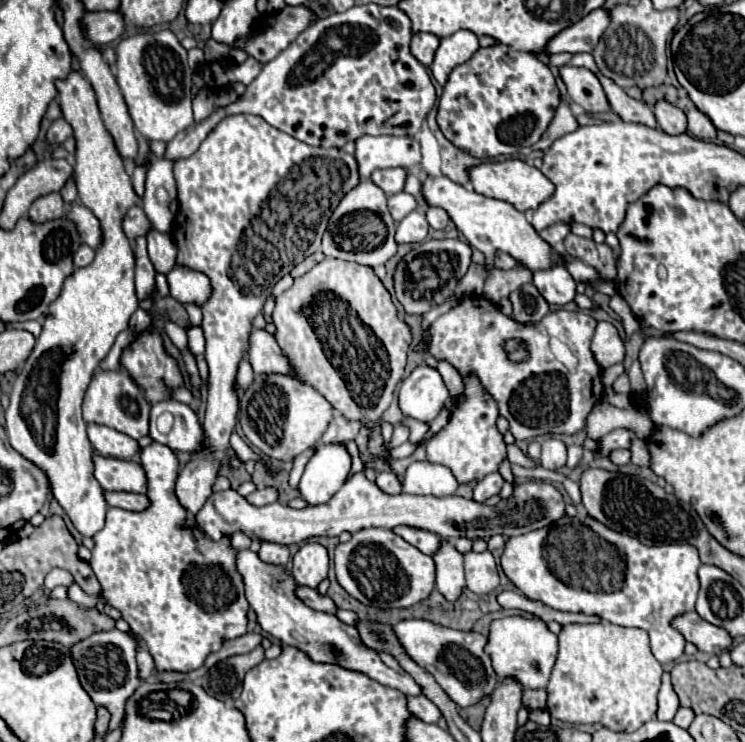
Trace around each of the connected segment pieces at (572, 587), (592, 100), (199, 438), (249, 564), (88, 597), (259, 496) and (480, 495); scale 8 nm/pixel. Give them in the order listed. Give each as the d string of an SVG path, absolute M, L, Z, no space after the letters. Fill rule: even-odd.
M580 514L576 518L564 516L562 522L556 522L550 528L542 528L530 534L508 538L504 544L500 564L508 580L522 594L526 594L532 600L540 600L554 610L598 614L602 620L608 620L612 624L646 630L650 636L652 654L662 666L676 662L676 658L684 654L686 640L682 638L682 634L678 634L678 630L670 626L670 620L676 614L694 610L696 594L700 588L698 576L696 576L700 558L694 546L686 546L686 544L642 546L636 538L630 538L618 532L612 534L610 530L606 530L606 526L594 522L588 514Z
M560 66L560 78L564 80L568 88L568 96L580 104L586 112L596 114L596 112L608 112L608 102L606 94L600 86L600 80L596 74L592 74L586 68L576 68L576 66Z
M162 400L152 404L150 410L150 438L158 444L168 446L174 452L186 452L186 454L198 454L206 448L206 434L202 428L202 422L198 414L182 402L176 400ZM162 412L174 414L174 426L170 434L160 434L156 428L156 420Z
M244 550L244 552L238 552L238 556L236 556L236 568L244 580L246 600L250 602L252 610L256 612L258 624L262 626L264 632L278 638L282 644L296 646L296 648L304 650L314 662L330 662L330 664L346 666L350 670L364 672L366 676L374 678L376 682L380 682L384 686L402 690L406 696L422 694L422 688L414 682L414 678L408 672L402 670L402 666L398 662L394 662L394 658L390 658L390 654L382 654L382 652L362 646L354 626L340 622L334 614L318 612L318 610L304 606L294 596L294 588L296 588L294 578L290 574L286 574L286 570L282 566L266 566L258 558L258 554Z
M72 584L72 586L68 588L70 600L76 602L76 604L80 604L80 606L94 606L94 602L100 600L100 594L102 594L102 592L98 592L98 594L86 594L78 584Z
M264 488L264 490L256 490L256 492L248 494L246 500L252 506L266 506L266 504L272 504L278 500L278 492L276 492L276 488Z
M492 472L492 474L484 476L480 482L476 482L476 488L472 492L472 498L476 502L486 502L490 496L494 496L494 494L500 492L502 482L504 482L504 478L498 472Z

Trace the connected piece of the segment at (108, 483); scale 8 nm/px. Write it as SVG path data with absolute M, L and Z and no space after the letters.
M94 454L94 464L96 464L94 476L104 490L146 494L148 478L146 478L144 468L138 462Z

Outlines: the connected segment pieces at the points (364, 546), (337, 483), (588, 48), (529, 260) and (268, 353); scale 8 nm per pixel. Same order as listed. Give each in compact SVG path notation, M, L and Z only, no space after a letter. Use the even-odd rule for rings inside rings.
M358 530L358 534L352 534L352 538L344 544L336 546L334 552L334 570L340 586L354 596L358 602L366 606L376 606L376 608L408 608L418 604L420 600L428 598L432 588L434 588L434 560L426 554L422 554L418 548L408 544L404 538L394 534L392 530Z
M318 446L316 454L306 464L302 480L298 484L298 492L308 506L318 506L328 502L342 486L342 482L350 474L352 460L342 446Z
M604 8L592 10L580 22L564 28L554 38L550 38L540 54L550 56L550 54L560 54L560 52L570 52L570 54L592 52L608 24L610 24L608 10Z
M426 176L422 180L422 198L430 208L438 206L448 212L450 220L464 234L468 244L484 252L488 268L492 264L496 250L504 250L510 256L518 258L518 262L522 262L532 272L548 268L550 264L558 262L556 258L552 258L554 252L550 250L550 246L538 236L538 232L530 226L530 222L526 222L526 216L504 200L486 198L474 190L466 190L464 186L448 180L446 176Z
M252 330L250 334L250 350L248 350L250 364L256 374L284 374L296 376L290 364L290 358L282 352L274 336L264 330Z

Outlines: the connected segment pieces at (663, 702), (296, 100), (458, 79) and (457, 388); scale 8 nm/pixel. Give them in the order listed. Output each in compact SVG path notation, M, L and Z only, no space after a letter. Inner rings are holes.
M664 672L662 676L662 686L658 692L658 710L656 710L656 718L658 720L672 720L674 714L678 710L678 696L670 684L670 674Z
M374 4L352 6L346 12L334 12L310 24L298 34L288 48L284 48L272 62L264 64L260 74L246 86L246 92L224 108L214 112L198 124L192 124L168 142L166 158L178 160L188 158L198 150L202 140L218 126L220 120L234 114L256 114L262 116L274 128L290 134L292 138L320 148L342 148L350 140L360 136L414 136L436 102L436 90L430 82L426 68L410 54L410 20L398 8L384 8ZM292 78L312 78L292 86Z
M494 44L452 70L438 100L436 122L454 146L476 158L514 156L540 140L558 104L556 80L546 64L534 54Z
M438 362L438 372L448 388L448 392L456 398L452 398L452 402L458 402L464 396L464 382L462 376L456 372L456 368L452 368L448 362Z

